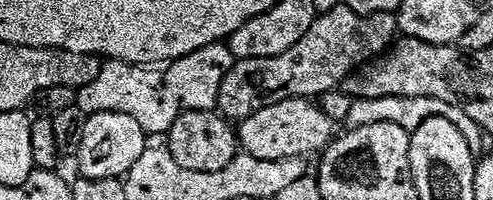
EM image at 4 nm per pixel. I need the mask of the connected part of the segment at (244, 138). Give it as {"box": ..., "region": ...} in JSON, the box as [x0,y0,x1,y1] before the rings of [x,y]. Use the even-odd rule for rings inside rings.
{"box":[237,98,333,160],"region":[[[280,98],[252,109],[251,113],[238,123],[237,142],[242,153],[252,154],[254,158],[261,160],[303,160],[306,159],[306,154],[318,155],[327,149],[333,137],[331,128],[333,121],[314,101],[305,98]]]}

